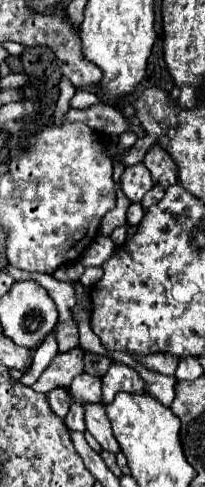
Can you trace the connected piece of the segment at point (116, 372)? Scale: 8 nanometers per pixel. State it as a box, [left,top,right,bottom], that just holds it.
[102,363,146,403]

